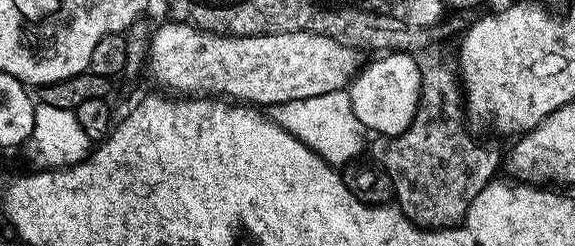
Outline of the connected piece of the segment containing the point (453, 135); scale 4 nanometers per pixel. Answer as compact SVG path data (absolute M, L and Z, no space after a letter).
M425 63L421 75L421 99L414 120L405 132L381 139L375 159L391 177L396 206L408 219L419 227L451 227L461 222L483 188L494 182L497 155L476 143L465 124L467 112L458 72L445 63Z

